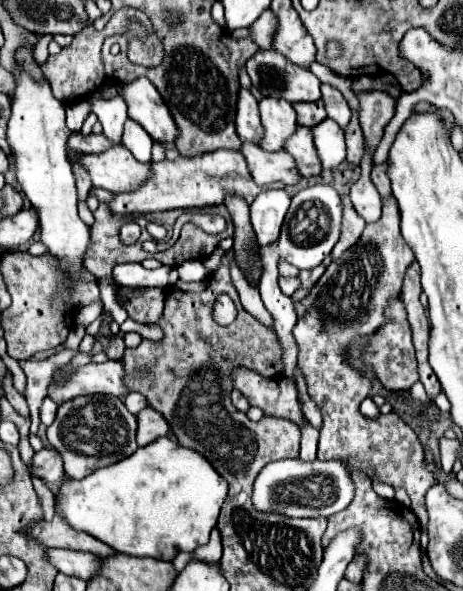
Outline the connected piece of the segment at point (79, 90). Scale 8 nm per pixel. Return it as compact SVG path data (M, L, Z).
M110 23L106 25L104 31L96 31L92 25L84 27L80 33L74 35L74 41L70 47L64 47L58 55L50 55L48 61L42 65L42 71L50 79L52 93L58 101L72 103L102 87L106 77L104 77L104 67L100 61L100 47L102 47L102 41L110 35L110 27L112 27Z

